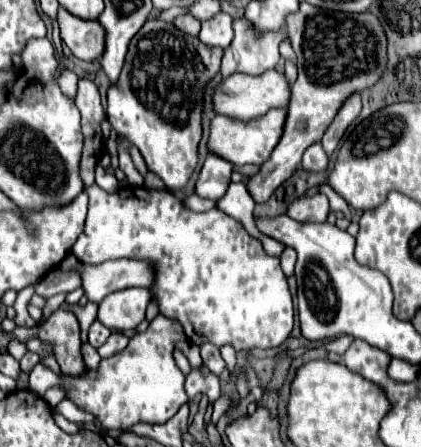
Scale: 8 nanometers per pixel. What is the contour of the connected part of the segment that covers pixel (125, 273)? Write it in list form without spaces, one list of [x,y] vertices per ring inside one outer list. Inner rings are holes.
[[[67,255],[61,265],[63,271],[77,269],[83,277],[83,291],[89,301],[103,301],[103,297],[129,287],[145,287],[151,289],[155,283],[155,271],[151,269],[151,261],[105,261],[99,265],[83,265],[81,261],[75,261],[75,255]]]

